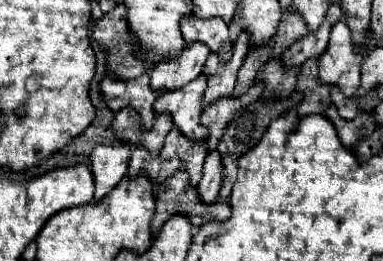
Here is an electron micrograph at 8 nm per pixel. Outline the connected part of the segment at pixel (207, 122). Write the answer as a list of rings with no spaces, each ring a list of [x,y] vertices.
[[[253,85],[243,97],[231,97],[231,99],[219,99],[217,103],[213,103],[211,107],[207,107],[203,111],[203,125],[209,129],[209,135],[207,135],[207,149],[209,151],[215,151],[227,125],[235,119],[235,113],[239,109],[245,109],[247,105],[255,103],[261,95],[263,87],[261,85]]]

